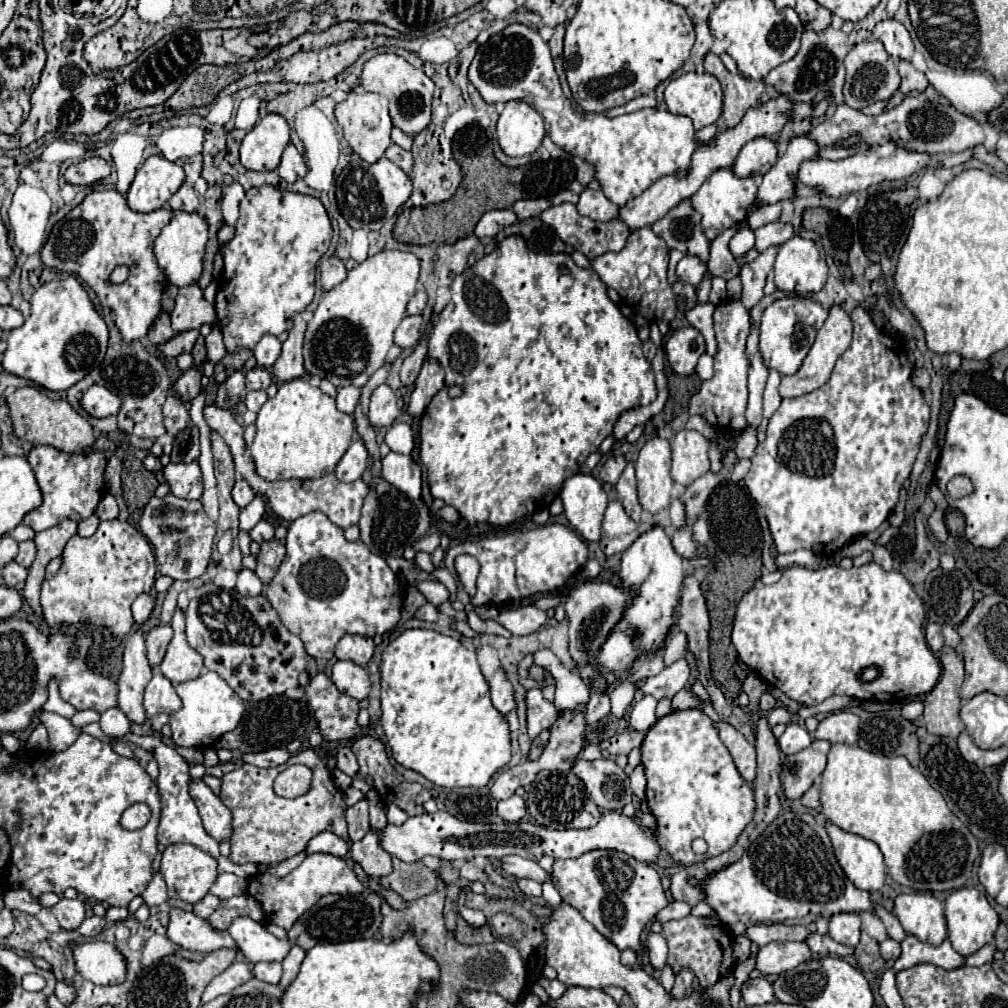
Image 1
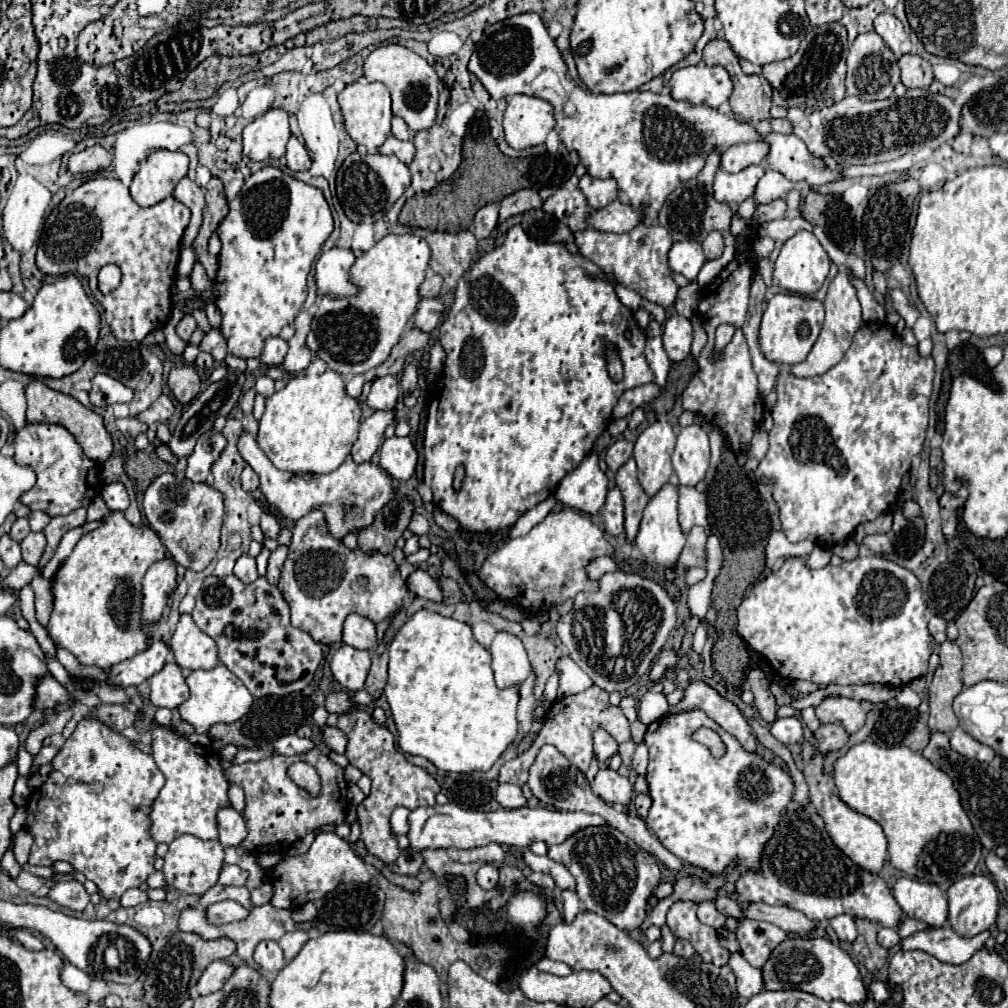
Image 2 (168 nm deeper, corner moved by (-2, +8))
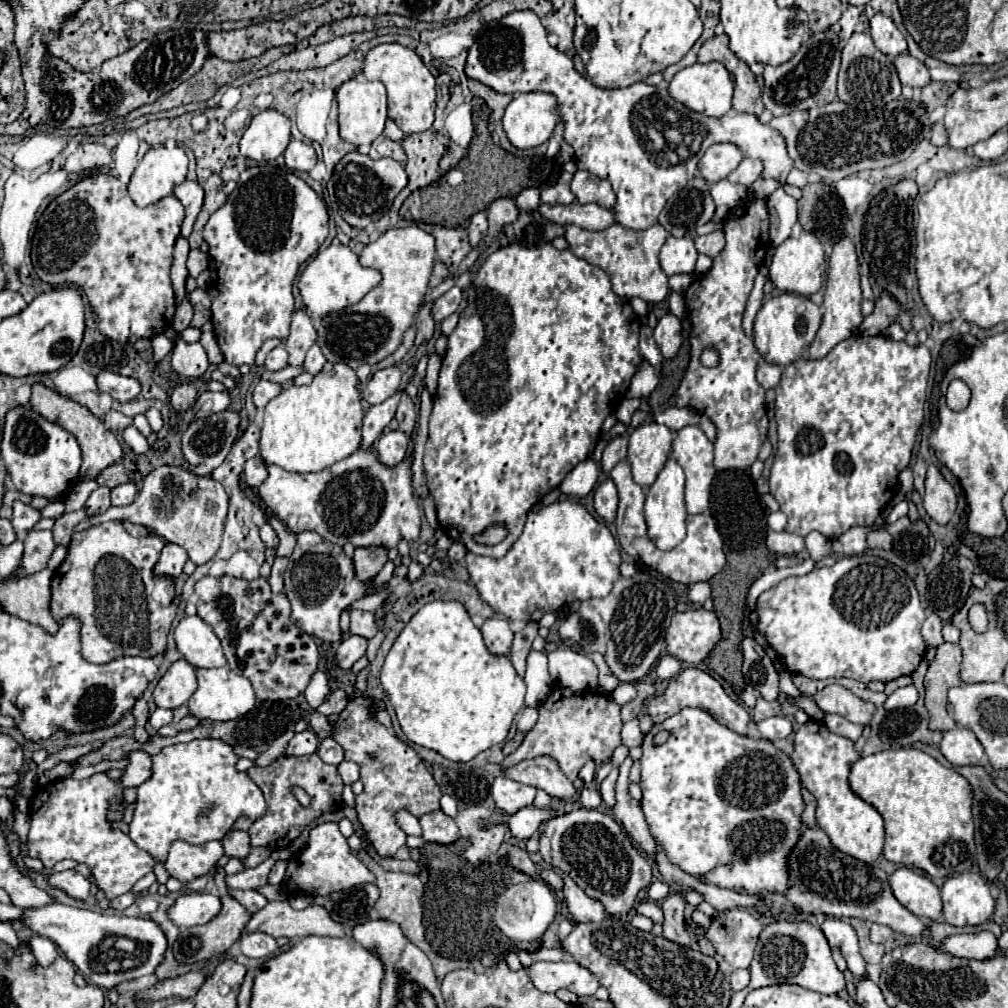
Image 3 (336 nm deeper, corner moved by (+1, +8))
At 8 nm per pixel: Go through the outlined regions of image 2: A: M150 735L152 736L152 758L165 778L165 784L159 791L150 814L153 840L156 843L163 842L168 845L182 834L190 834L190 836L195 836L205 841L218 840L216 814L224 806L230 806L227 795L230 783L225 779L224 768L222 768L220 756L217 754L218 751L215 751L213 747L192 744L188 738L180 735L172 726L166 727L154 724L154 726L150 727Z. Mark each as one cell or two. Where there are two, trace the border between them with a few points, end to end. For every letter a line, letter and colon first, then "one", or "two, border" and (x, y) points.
A: one

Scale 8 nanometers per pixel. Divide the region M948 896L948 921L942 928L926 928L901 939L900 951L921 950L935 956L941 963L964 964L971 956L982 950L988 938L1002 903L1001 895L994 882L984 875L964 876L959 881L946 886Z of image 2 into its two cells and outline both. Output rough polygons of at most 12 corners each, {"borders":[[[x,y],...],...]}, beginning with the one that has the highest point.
{"borders":[[[964,876],[946,886],[947,924],[973,938],[990,931],[1002,903],[994,882]],[[951,925],[901,939],[899,950],[921,950],[959,965],[982,950],[990,931],[973,938]]]}

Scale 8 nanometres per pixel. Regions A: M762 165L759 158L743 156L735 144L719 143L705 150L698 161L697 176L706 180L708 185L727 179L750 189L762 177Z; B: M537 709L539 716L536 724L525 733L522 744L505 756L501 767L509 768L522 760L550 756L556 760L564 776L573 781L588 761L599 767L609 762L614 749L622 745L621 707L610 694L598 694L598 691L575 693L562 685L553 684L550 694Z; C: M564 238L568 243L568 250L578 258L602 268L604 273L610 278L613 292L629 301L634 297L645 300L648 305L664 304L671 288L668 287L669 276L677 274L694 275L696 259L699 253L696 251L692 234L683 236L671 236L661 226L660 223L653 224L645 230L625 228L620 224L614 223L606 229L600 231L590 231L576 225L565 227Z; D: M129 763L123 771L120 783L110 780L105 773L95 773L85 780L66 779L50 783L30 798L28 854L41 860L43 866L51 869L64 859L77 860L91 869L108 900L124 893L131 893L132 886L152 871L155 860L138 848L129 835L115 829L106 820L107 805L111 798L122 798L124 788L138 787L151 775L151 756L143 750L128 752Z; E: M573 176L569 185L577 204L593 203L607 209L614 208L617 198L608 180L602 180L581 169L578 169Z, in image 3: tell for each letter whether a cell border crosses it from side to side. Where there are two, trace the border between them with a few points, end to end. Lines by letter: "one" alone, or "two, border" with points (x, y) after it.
A: two, border (745, 157), (727, 176), (727, 179)
B: one
C: two, border (669, 235), (659, 249), (658, 254), (659, 266), (668, 276)
D: one
E: one

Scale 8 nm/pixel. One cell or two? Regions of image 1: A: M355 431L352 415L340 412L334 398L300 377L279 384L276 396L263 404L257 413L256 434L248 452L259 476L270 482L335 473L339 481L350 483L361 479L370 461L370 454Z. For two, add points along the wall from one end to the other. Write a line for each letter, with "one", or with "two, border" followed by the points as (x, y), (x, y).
A: two, border (355, 436), (336, 464), (334, 472)

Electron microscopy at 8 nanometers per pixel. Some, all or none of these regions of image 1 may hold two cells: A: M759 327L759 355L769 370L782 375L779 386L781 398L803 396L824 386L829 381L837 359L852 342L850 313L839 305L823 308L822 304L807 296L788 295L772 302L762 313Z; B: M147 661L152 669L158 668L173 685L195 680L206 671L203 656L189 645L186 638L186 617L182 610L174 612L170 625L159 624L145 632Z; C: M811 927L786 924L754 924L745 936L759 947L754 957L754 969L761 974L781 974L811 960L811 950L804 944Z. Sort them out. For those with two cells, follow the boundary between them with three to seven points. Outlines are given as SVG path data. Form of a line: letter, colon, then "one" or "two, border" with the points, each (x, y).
A: two, border (828, 309), (824, 322), (816, 331), (815, 339), (798, 368), (792, 374), (782, 375)
B: two, border (170, 625), (172, 635), (158, 667)
C: two, border (803, 941), (774, 940), (759, 948)

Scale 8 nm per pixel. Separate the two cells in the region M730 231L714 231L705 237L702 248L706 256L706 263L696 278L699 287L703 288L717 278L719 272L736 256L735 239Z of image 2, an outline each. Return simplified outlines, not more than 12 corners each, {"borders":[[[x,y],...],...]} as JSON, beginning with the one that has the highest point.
{"borders":[[[714,231],[702,242],[706,261],[725,250],[724,232]],[[724,233],[726,245],[721,257],[706,261],[696,278],[703,288],[735,258],[735,239]]]}

